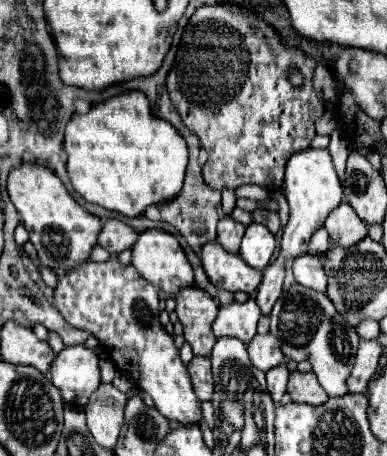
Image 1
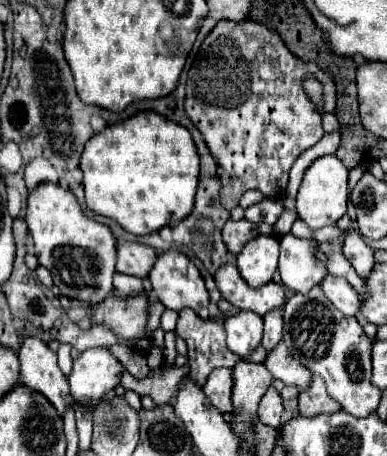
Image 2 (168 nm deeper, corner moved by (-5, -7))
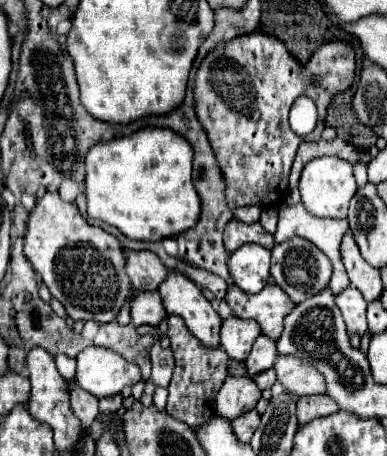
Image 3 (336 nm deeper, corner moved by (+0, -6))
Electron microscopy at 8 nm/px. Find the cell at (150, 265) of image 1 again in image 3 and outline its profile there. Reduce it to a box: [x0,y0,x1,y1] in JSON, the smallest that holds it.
[158,272,222,348]

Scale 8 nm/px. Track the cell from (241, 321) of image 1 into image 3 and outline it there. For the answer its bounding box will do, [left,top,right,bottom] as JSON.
[220,316,260,362]

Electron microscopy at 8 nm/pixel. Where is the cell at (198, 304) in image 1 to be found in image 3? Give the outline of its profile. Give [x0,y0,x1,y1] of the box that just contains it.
[166,316,228,430]

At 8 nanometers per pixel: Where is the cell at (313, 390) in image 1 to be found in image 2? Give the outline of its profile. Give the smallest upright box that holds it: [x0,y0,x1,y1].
[299,375,341,417]

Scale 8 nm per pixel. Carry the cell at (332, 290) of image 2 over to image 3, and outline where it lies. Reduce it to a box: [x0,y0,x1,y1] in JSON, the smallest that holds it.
[336,288,368,336]

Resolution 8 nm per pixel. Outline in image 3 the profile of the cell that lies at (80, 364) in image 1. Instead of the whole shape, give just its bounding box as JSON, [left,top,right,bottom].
[76,346,142,398]

